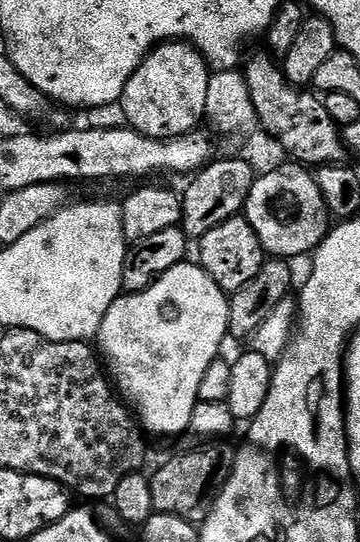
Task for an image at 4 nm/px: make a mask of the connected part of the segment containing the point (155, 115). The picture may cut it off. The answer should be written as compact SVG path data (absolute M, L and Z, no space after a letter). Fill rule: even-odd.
M183 41L158 45L129 77L119 102L120 108L125 108L126 122L145 137L160 141L194 132L205 116L210 74L204 56L192 45Z

